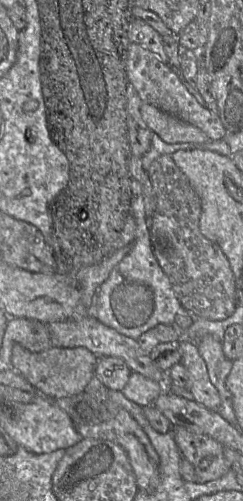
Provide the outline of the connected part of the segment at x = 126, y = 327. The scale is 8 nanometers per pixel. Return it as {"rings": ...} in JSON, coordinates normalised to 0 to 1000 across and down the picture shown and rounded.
{"rings":[[[543,351],[539,375],[539,413],[564,449],[560,475],[527,493],[523,507],[403,573],[391,603],[374,607],[358,629],[510,671],[568,679],[584,667],[654,647],[724,649],[724,631],[774,623],[741,605],[691,551],[630,507],[580,367]]]}

